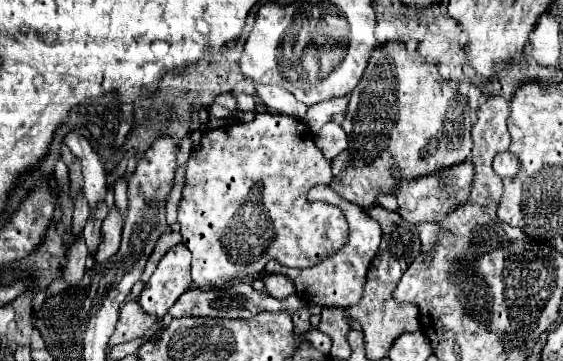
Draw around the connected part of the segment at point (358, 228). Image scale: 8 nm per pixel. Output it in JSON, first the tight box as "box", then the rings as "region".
{"box":[266,185,382,307],"region":[[[322,185],[320,187],[314,187],[310,191],[310,199],[312,201],[326,201],[326,203],[332,203],[332,205],[336,205],[336,207],[342,209],[342,213],[344,213],[344,217],[346,217],[346,221],[350,225],[350,241],[336,255],[320,261],[318,265],[314,265],[310,269],[290,269],[286,265],[280,265],[278,261],[268,261],[266,269],[270,273],[288,275],[294,281],[294,285],[296,285],[296,295],[302,301],[310,303],[310,305],[336,305],[336,307],[352,307],[352,305],[358,305],[360,303],[360,297],[364,293],[364,281],[366,281],[368,265],[370,265],[370,261],[376,255],[376,249],[380,245],[382,229],[358,205],[344,201],[332,189],[324,189]]]}

